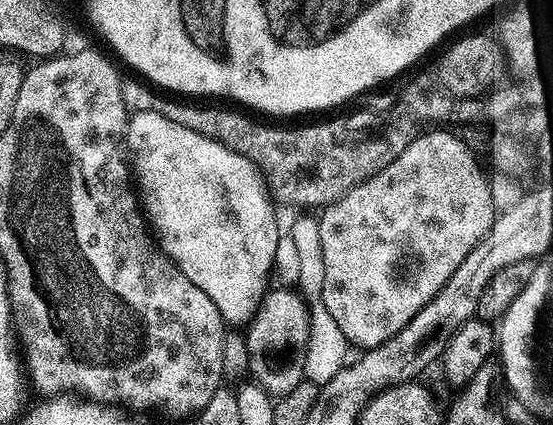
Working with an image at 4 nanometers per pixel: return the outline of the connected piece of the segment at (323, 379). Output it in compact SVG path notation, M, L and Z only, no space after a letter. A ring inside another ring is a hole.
M308 213L296 218L288 227L288 234L297 248L297 256L299 256L299 274L297 281L297 288L299 294L306 300L309 309L309 337L308 345L305 351L305 373L303 378L309 382L321 387L327 384L339 372L339 369L345 366L346 350L348 344L344 333L341 332L340 327L333 320L332 315L328 313L327 306L324 305L322 299L323 285L324 285L324 255L320 242L319 223L315 216Z

